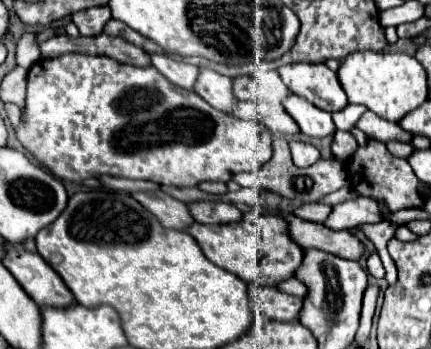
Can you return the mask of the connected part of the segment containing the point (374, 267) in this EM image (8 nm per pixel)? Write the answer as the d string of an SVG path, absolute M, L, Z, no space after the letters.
M374 253L367 258L367 271L377 279L384 278L385 269L377 253Z

